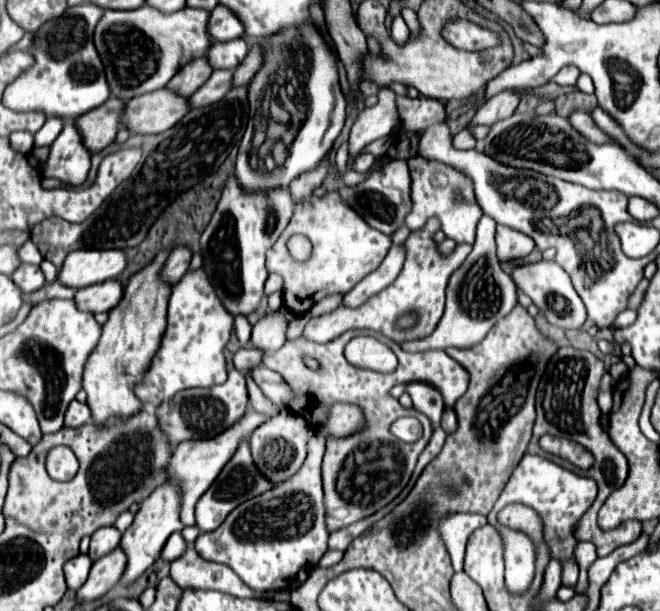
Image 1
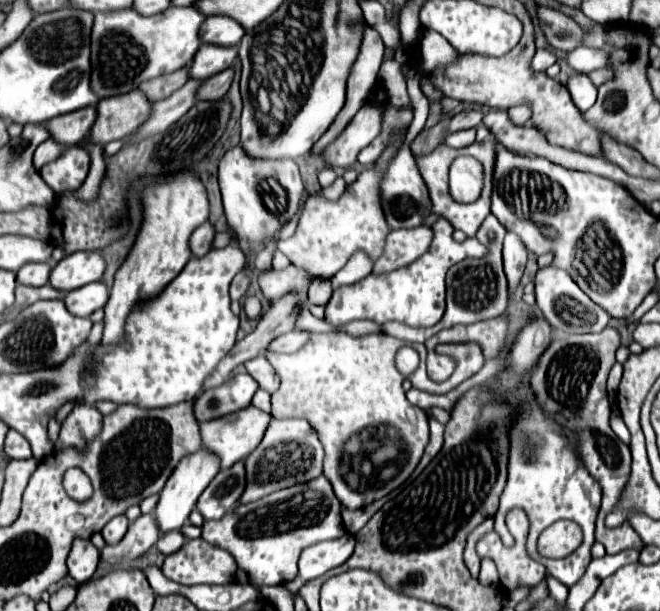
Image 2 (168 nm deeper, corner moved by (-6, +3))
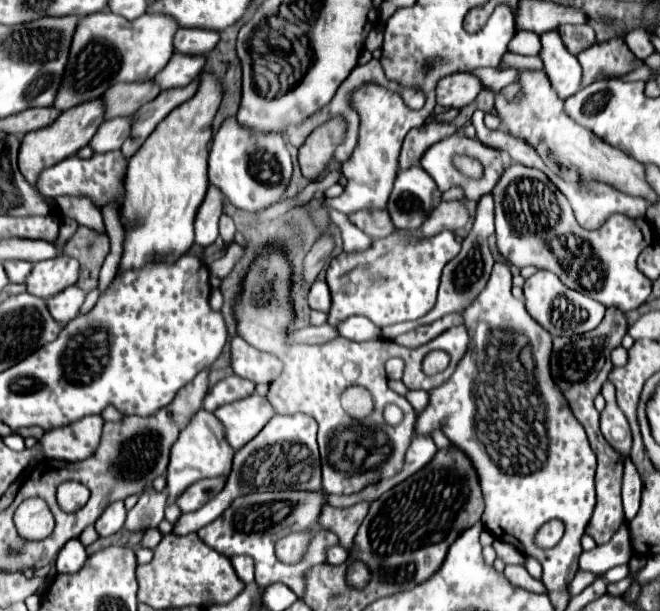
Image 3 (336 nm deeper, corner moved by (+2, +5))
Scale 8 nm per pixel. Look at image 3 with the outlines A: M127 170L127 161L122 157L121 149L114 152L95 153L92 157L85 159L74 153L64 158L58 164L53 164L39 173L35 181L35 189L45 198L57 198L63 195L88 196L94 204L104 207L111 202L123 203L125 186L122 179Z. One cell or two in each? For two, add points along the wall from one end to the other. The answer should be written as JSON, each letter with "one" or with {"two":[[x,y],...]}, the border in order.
{"A":"one"}

